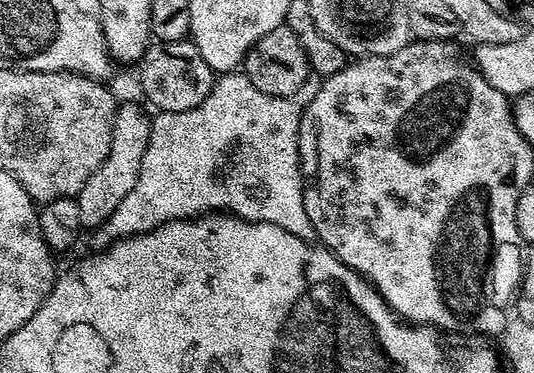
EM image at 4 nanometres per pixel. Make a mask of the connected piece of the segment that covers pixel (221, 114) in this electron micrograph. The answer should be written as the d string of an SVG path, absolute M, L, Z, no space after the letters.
M233 71L215 78L212 90L198 107L177 113L157 112L156 117L151 118L152 130L146 155L142 155L138 183L134 183L130 195L118 203L110 219L94 230L94 237L103 243L111 243L149 233L168 221L187 221L213 211L227 211L244 221L274 223L274 227L282 227L290 231L290 235L312 241L316 232L310 223L310 215L306 215L304 176L298 155L298 127L302 112L301 102L298 102L291 97L266 95L266 91L258 91L258 87L250 83L243 71Z

